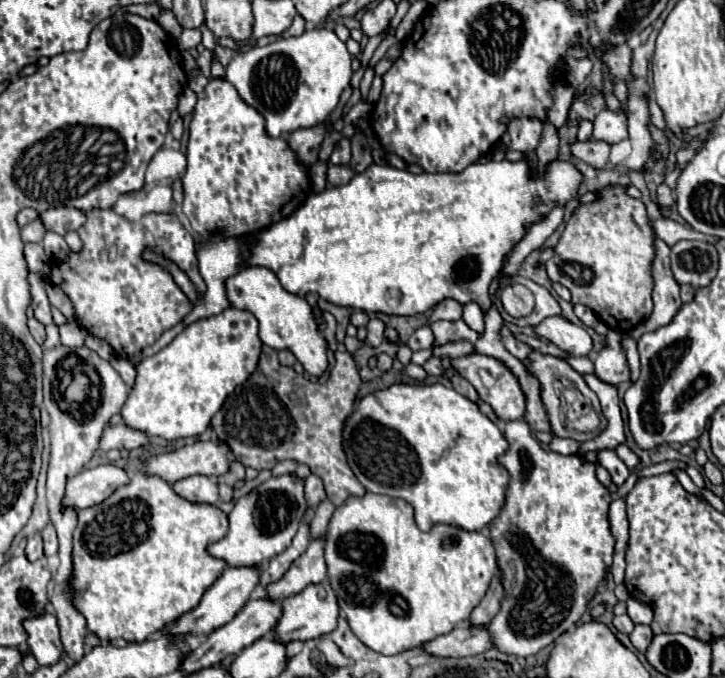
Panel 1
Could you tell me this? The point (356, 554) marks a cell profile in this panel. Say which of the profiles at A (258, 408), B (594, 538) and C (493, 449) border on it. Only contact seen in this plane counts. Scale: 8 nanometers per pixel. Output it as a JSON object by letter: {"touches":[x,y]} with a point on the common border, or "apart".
{"A":{"touches":[351,496]},"B":{"touches":[495,552]},"C":{"touches":[414,514]}}

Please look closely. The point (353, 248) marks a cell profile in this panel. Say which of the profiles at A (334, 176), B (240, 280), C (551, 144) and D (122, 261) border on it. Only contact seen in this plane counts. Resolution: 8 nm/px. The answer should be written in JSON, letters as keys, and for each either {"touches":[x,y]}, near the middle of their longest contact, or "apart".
{"A":{"touches":[345,183]},"B":{"touches":[268,269]},"C":{"touches":[548,164]},"D":{"touches":[183,270]}}

